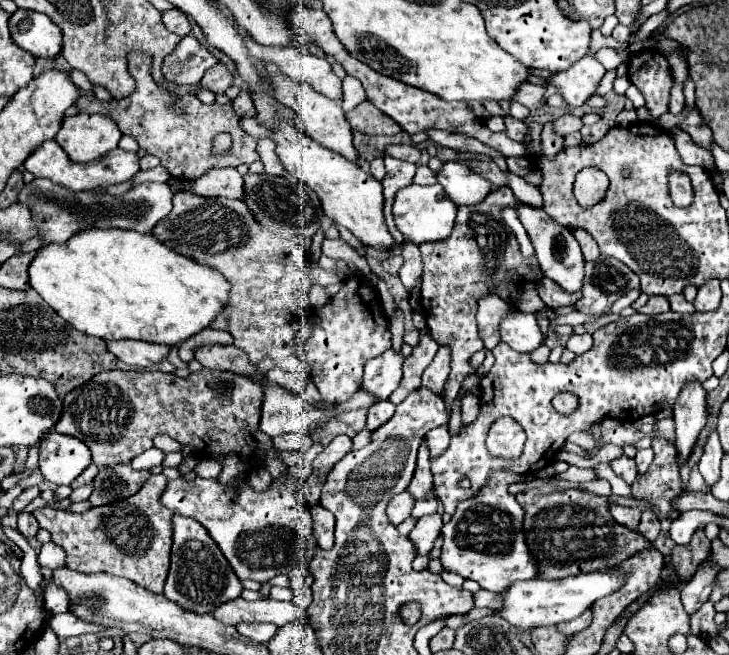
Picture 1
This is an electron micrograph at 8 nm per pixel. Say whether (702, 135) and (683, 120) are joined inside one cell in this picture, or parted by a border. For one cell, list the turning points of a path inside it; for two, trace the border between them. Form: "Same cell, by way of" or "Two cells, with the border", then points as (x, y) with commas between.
Same cell, by way of (697, 133)

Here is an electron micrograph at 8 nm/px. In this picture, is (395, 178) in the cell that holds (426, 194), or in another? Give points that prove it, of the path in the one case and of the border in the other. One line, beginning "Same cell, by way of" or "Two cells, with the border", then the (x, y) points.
Two cells, with the border (403, 236), (394, 221), (393, 204), (397, 192), (413, 184)

